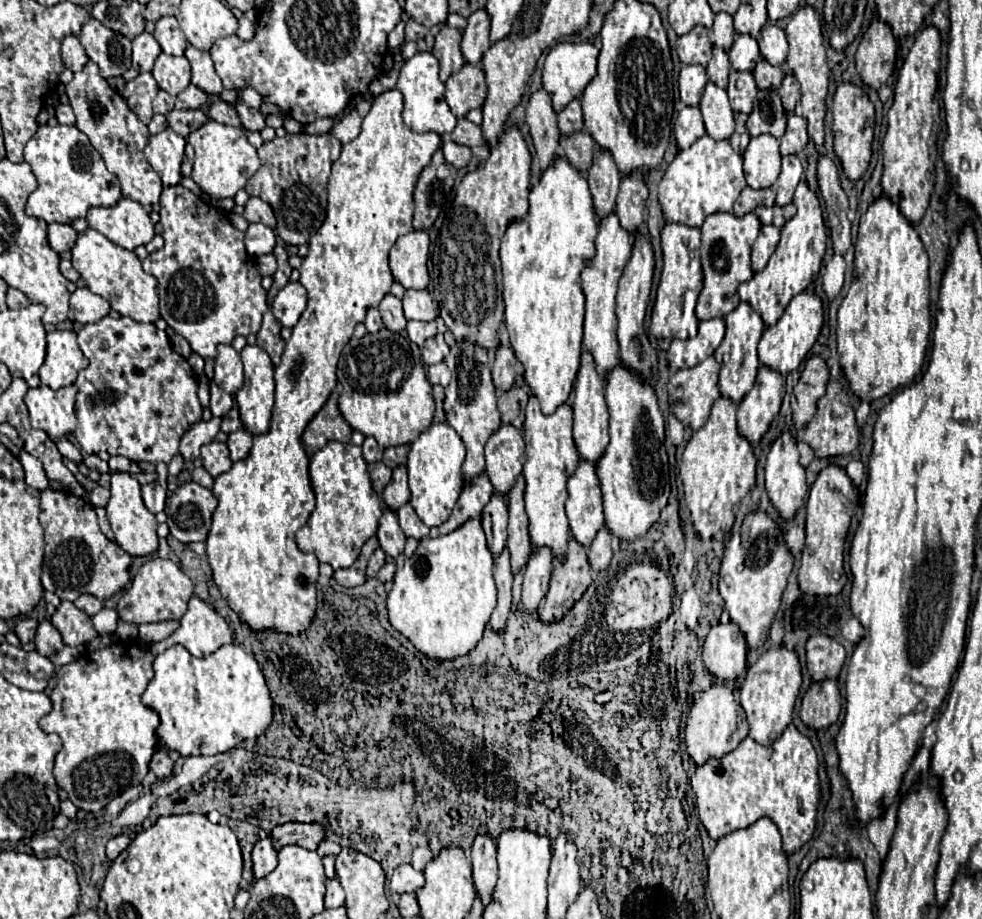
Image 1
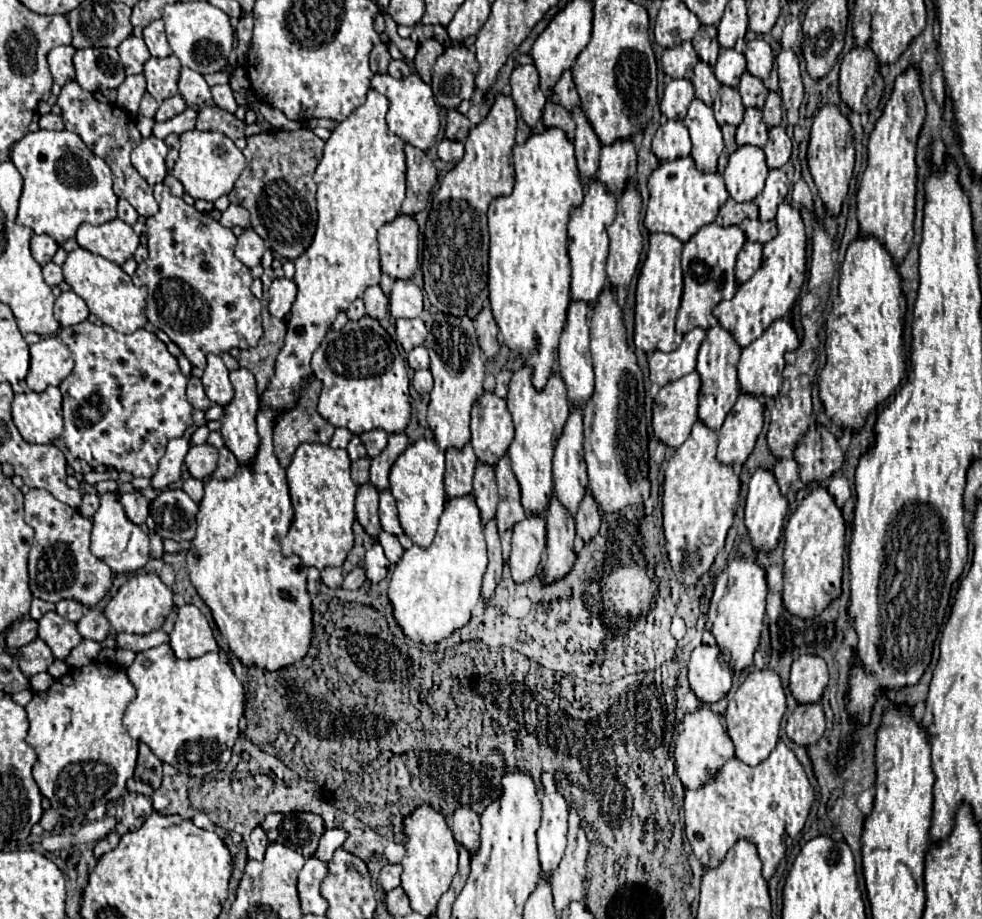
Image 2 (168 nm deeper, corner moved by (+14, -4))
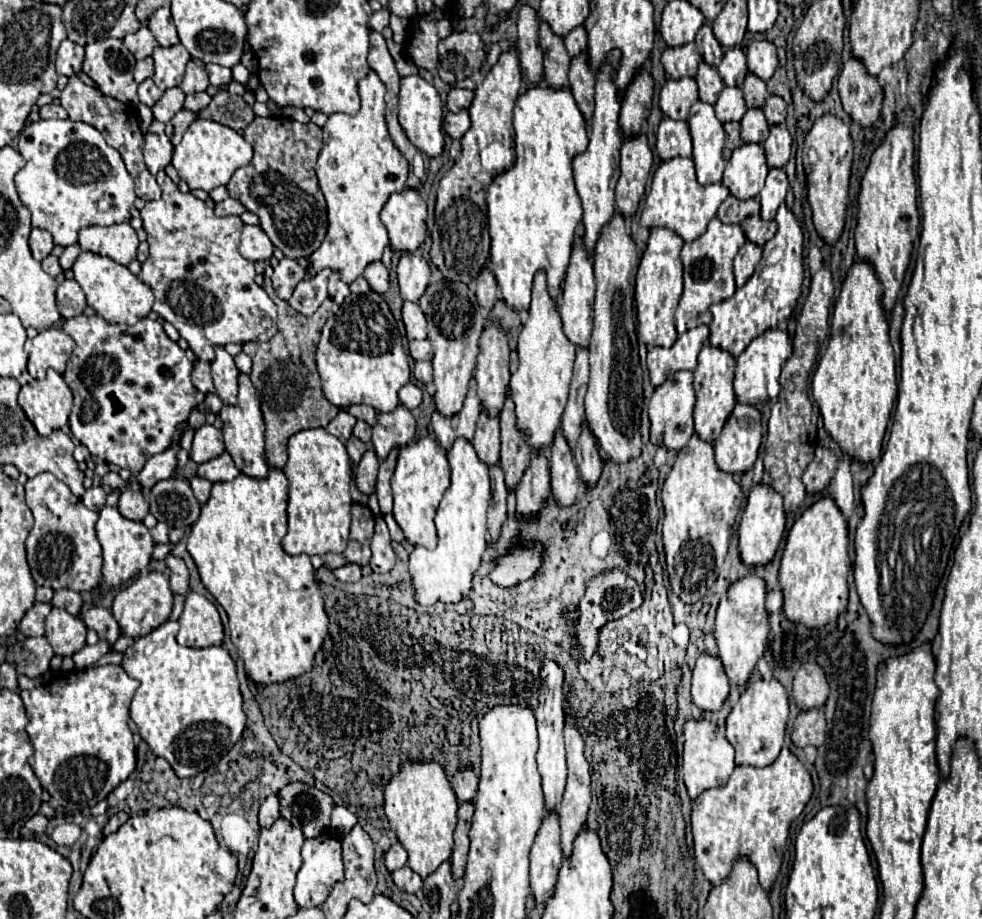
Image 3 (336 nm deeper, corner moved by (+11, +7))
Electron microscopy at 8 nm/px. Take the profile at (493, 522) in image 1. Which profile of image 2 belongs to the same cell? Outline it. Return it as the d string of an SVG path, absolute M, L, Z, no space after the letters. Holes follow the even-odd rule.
M477 463L475 477L473 477L473 497L475 497L479 513L481 513L481 523L485 525L485 521L491 521L495 517L495 509L499 503L493 467L489 467L485 463Z

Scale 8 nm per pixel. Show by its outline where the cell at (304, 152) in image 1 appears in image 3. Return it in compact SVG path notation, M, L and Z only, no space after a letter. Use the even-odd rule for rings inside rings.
M268 116L254 118L252 124L244 130L244 140L252 144L254 158L248 166L234 172L230 182L226 184L230 198L236 198L244 204L244 208L260 218L260 228L268 234L272 244L284 252L286 258L308 258L326 238L328 216L326 216L326 200L318 186L318 178L314 172L314 164L318 152L322 148L322 128L316 124L300 124L286 116Z

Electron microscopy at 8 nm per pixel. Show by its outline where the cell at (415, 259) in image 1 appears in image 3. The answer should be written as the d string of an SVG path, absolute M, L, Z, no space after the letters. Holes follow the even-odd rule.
M404 188L388 198L382 222L390 234L392 250L416 252L426 238L426 202L418 188Z

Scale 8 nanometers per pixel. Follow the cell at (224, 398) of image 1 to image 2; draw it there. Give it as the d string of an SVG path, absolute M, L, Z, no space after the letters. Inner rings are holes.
M191 377L191 379L189 379L189 383L187 383L187 399L189 399L189 403L191 403L195 409L201 409L201 411L207 411L207 409L211 409L211 407L215 405L215 403L209 401L209 397L205 395L199 377Z

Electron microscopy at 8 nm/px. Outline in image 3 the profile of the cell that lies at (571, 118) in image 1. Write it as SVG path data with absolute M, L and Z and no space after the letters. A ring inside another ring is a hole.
M576 26L576 30L572 30L572 34L566 36L568 54L570 56L578 56L586 46L588 46L588 34L586 34L584 26Z

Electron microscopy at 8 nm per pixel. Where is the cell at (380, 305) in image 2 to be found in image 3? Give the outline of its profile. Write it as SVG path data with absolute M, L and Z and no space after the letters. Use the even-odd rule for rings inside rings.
M372 262L364 270L364 278L368 280L370 288L378 294L384 294L388 290L388 268L382 262Z

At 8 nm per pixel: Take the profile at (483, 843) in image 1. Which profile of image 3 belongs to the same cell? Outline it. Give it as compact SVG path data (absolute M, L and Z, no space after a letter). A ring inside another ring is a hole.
M460 768L452 776L452 788L458 796L458 800L474 800L478 790L478 776L472 768Z

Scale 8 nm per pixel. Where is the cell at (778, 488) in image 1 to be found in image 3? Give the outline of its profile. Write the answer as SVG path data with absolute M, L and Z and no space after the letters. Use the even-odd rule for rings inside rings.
M764 484L754 486L748 496L748 502L740 520L740 528L738 528L740 560L746 566L754 566L754 568L766 566L774 558L780 546L780 540L784 536L784 524L786 524L786 512L782 506L782 496L776 494L770 486L764 486Z

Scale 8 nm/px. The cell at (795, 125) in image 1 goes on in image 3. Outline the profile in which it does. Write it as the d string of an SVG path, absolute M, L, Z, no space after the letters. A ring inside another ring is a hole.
M784 124L772 126L768 140L762 144L768 160L768 168L784 168L790 158L790 148L792 148L792 136L786 130Z

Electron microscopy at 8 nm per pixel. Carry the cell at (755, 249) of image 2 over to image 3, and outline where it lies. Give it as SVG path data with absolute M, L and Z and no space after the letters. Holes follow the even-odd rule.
M746 242L738 250L738 254L734 258L734 280L736 280L736 288L744 286L744 282L752 276L756 264L760 262L760 258L762 258L762 248L756 246L756 244L752 244L752 242Z

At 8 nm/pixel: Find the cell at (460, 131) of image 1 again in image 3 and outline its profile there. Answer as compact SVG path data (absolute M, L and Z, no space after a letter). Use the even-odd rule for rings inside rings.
M452 88L448 92L448 100L446 106L450 112L460 112L464 108L468 108L472 104L474 98L474 90L464 90L464 88Z

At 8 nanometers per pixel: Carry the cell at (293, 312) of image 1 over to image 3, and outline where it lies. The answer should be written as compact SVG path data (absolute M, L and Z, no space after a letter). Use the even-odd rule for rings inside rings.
M282 258L280 264L274 268L274 274L272 274L272 284L274 284L274 290L276 294L282 298L282 300L288 300L296 288L296 284L306 276L304 268L296 262L296 260L290 260L290 258Z

